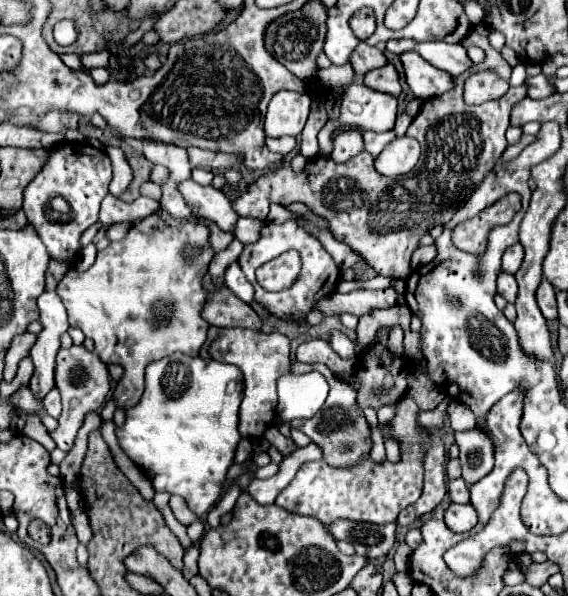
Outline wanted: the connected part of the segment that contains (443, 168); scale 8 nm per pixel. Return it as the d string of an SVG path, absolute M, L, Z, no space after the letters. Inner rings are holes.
M466 74L456 76L450 92L422 102L420 112L406 132L422 146L422 156L410 174L400 178L384 178L376 174L372 154L366 150L342 164L334 162L330 156L318 154L308 158L300 174L284 160L270 174L258 176L248 190L234 200L236 212L246 218L266 220L272 202L286 206L302 202L316 216L328 220L332 236L358 252L376 274L406 278L412 272L410 254L418 246L418 240L432 226L446 224L452 218L506 150L508 142L504 132L510 122L510 110L526 96L526 86L522 84L518 88L509 88L498 100L468 106L462 100L464 78ZM380 212L382 224L370 224Z

